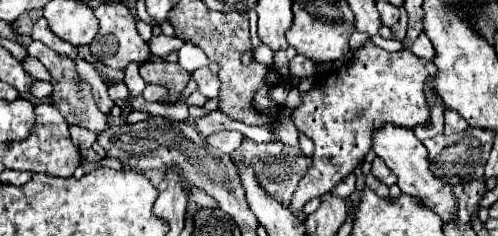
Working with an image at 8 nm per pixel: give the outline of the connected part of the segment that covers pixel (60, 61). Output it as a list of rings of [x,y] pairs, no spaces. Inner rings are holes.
[[[31,42],[31,46],[29,46],[29,56],[41,60],[43,66],[49,70],[49,74],[51,74],[51,78],[53,78],[53,80],[51,80],[51,84],[53,84],[53,92],[51,92],[51,100],[53,100],[53,102],[51,102],[51,104],[61,112],[61,116],[67,120],[67,124],[75,124],[75,126],[87,128],[87,130],[91,130],[91,132],[95,132],[95,134],[99,134],[99,132],[103,132],[103,130],[107,128],[107,116],[97,110],[97,106],[95,106],[95,102],[93,102],[93,96],[91,96],[91,86],[89,86],[85,80],[81,80],[81,78],[77,76],[75,64],[73,64],[71,58],[57,54],[55,50],[47,48],[47,46],[41,44],[41,42]]]

